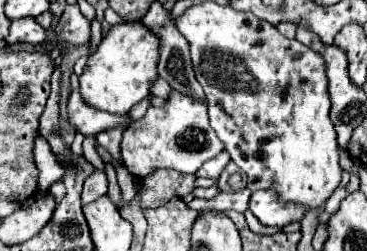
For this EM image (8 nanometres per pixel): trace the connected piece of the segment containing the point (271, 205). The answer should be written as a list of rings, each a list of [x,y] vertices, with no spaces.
[[[269,190],[253,192],[249,208],[259,222],[267,226],[285,226],[303,218],[303,210],[299,210],[299,206],[279,206],[279,198],[275,198]]]

